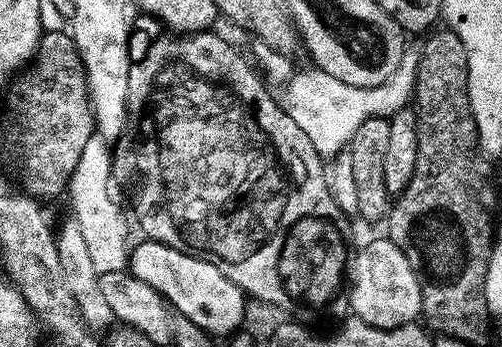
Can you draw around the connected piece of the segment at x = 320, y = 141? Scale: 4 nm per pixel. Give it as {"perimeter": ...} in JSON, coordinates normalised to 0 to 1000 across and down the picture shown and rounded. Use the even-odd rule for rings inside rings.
{"perimeter":[[[813,135],[787,207],[769,231],[739,254],[715,254],[711,245],[687,242],[625,190],[586,205],[570,236],[556,291],[562,311],[602,369],[635,438],[643,461],[663,461],[673,441],[685,435],[707,378],[735,340],[769,340],[795,317],[809,314],[829,268],[837,147],[829,135]]]}

